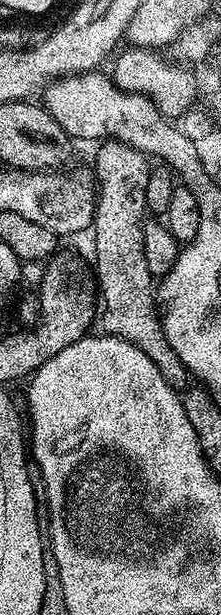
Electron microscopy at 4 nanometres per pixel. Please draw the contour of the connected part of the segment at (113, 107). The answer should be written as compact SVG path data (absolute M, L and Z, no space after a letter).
M103 71L81 72L73 77L55 79L43 89L43 94L43 107L48 109L72 140L77 140L77 138L80 140L96 140L95 142L105 139L117 140L147 156L156 156L162 159L159 161L170 167L180 182L184 181L186 176L194 176L194 172L205 172L196 150L195 139L192 136L188 137L174 127L176 125L167 120L151 97L137 92L123 91L115 85L113 77L107 73L104 75Z

